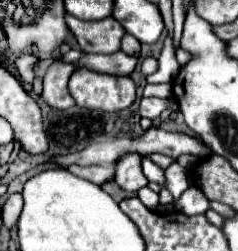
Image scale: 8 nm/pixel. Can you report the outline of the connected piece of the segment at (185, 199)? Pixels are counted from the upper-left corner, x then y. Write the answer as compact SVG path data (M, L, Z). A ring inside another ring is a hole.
M189 186L177 204L177 210L187 214L187 216L195 216L195 214L205 214L209 210L209 200L205 198L205 194L197 188L197 186Z

